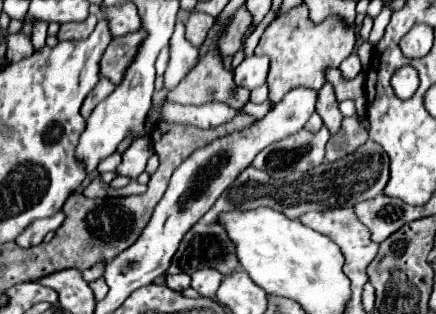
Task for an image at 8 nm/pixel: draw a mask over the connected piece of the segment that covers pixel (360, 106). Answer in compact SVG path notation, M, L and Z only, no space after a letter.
M330 70L326 74L328 82L334 86L336 100L354 100L356 116L362 122L366 116L366 96L364 96L364 74L358 74L354 80L344 80L340 70Z

